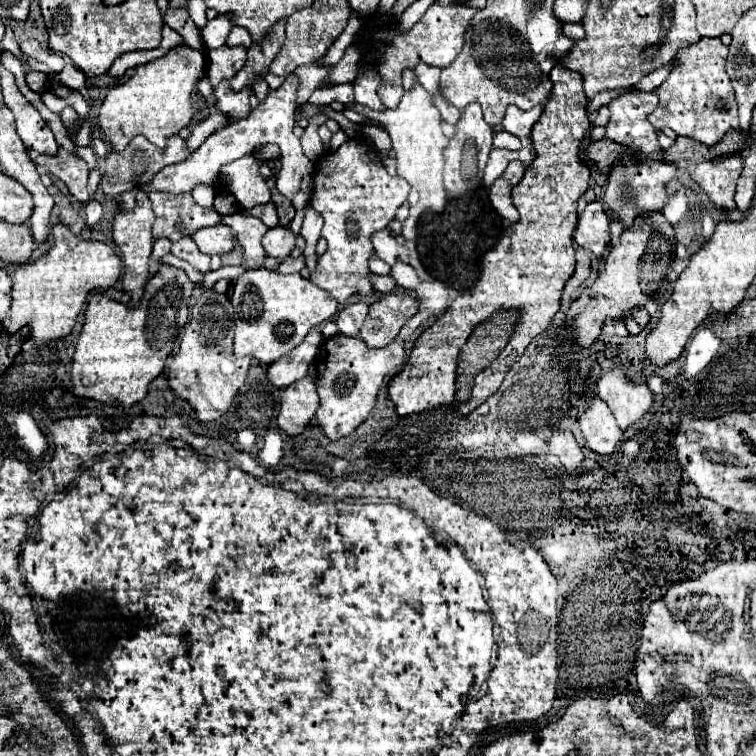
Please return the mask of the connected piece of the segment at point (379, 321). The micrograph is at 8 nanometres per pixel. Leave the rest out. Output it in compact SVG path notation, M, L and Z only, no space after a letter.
M399 290L395 294L385 294L369 308L369 318L365 320L359 338L367 348L389 346L403 324L417 312L417 298Z

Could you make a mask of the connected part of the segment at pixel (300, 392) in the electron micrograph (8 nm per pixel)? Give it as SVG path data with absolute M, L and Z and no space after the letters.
M305 376L293 386L283 390L281 408L277 416L279 428L289 436L299 436L315 416L319 406L319 396L315 390L315 380Z

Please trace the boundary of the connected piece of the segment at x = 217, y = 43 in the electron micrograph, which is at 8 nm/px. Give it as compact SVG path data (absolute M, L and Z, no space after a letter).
M217 16L217 18L209 20L207 26L201 30L203 44L209 50L221 48L225 44L225 38L227 38L227 34L229 34L231 28L233 28L233 22L229 22L229 18L225 18L225 16Z

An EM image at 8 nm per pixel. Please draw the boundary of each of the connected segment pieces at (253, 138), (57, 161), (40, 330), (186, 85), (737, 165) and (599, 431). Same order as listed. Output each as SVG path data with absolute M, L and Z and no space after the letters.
M289 74L285 78L285 84L279 90L271 90L267 100L263 104L259 104L247 118L237 120L235 124L211 134L193 154L191 158L187 158L185 162L179 164L171 164L165 166L163 170L159 170L153 180L145 186L139 186L131 191L123 192L121 196L117 196L117 208L119 210L132 210L133 203L136 201L137 190L141 188L143 192L173 192L173 194L183 194L183 192L191 192L195 186L205 184L205 186L217 186L217 178L219 178L219 170L223 164L229 164L233 160L243 158L247 154L253 153L257 146L268 143L277 144L281 148L281 174L277 174L277 190L285 196L285 198L293 198L299 192L299 184L301 178L305 174L313 172L313 164L307 160L307 156L301 150L301 142L299 138L293 134L293 126L295 126L295 110L297 104L293 102L297 92L297 78L293 74Z
M59 148L57 156L43 156L37 152L31 152L31 160L39 166L47 166L47 170L57 176L59 180L65 182L67 190L81 202L89 202L89 192L87 192L87 164L79 156L71 156L67 150Z
M63 224L53 226L53 248L39 258L33 264L17 266L13 272L13 302L11 302L11 312L9 312L9 324L5 322L5 330L9 334L19 332L23 326L29 328L29 336L35 340L35 348L49 348L53 346L53 340L61 340L71 334L77 314L81 312L85 298L89 292L103 292L111 288L123 274L123 262L121 258L113 252L111 246L99 244L99 242L87 242L71 234L71 230Z
M179 44L155 62L137 66L131 80L127 80L123 86L115 86L105 96L99 108L97 128L109 140L115 152L125 150L137 134L145 136L151 144L165 150L167 140L181 128L187 128L193 120L195 110L191 106L191 94L197 88L203 72L205 56L185 44Z
M727 158L721 162L701 162L691 172L691 180L699 186L699 190L709 198L709 202L725 212L735 208L735 184L743 170L743 158Z
M591 396L589 406L579 418L579 424L587 440L587 448L595 454L609 456L619 450L623 432L619 430L609 406L605 406L605 402L601 402L599 396Z

